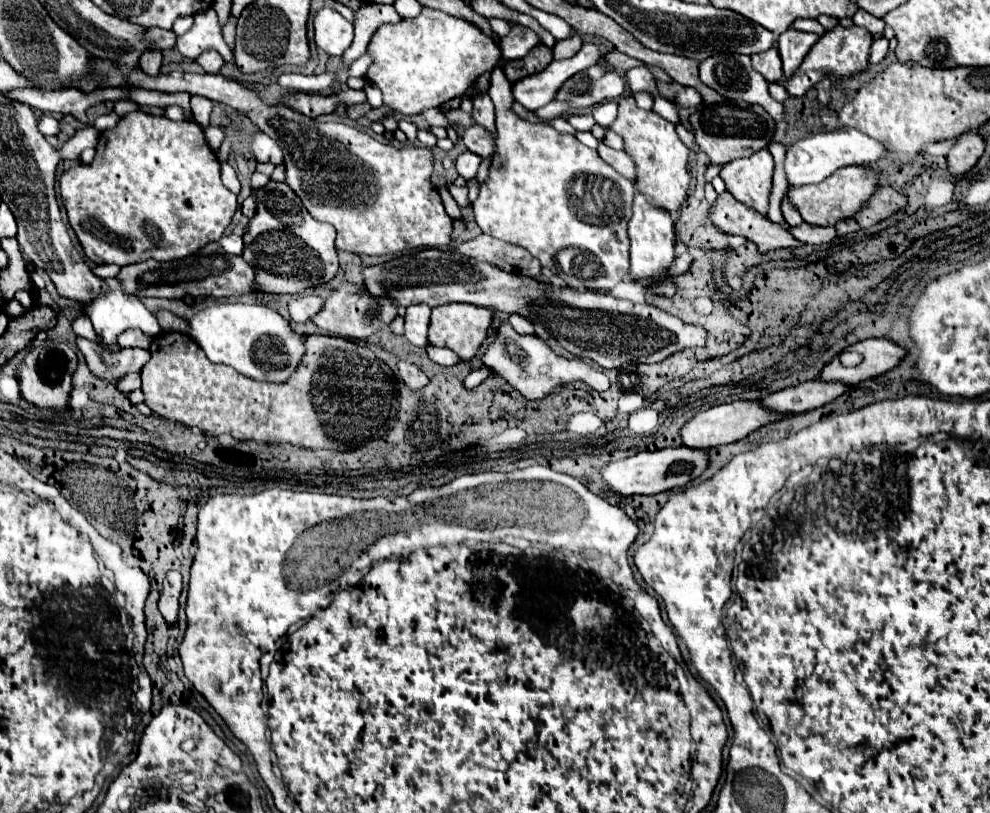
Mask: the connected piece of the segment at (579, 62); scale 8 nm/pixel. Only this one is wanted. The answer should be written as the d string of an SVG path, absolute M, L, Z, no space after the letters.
M584 44L576 56L572 56L568 60L552 62L546 70L518 80L512 90L514 100L534 112L534 110L546 106L572 74L582 72L588 66L594 66L596 62L600 62L600 58L602 58L602 54L598 52L596 44Z

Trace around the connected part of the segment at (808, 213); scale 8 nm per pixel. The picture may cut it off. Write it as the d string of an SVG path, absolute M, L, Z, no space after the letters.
M846 166L846 168L836 170L832 176L828 176L820 184L808 184L808 186L792 188L790 200L808 224L836 226L836 222L840 222L840 220L854 218L862 210L862 206L876 194L878 188L880 188L878 174L872 168L868 168L868 166Z

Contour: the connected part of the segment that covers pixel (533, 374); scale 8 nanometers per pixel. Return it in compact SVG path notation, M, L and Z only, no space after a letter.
M504 324L498 330L498 334L494 334L494 344L488 346L482 360L486 368L502 376L526 400L544 400L548 394L552 394L554 388L572 384L572 382L584 382L588 388L598 392L604 392L610 386L608 376L600 370L594 370L586 360L562 358L556 352L552 352L548 344L544 344L538 336L520 336L512 330L510 324Z

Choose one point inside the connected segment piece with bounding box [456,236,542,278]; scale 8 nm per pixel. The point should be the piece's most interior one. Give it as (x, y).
(514, 259)

